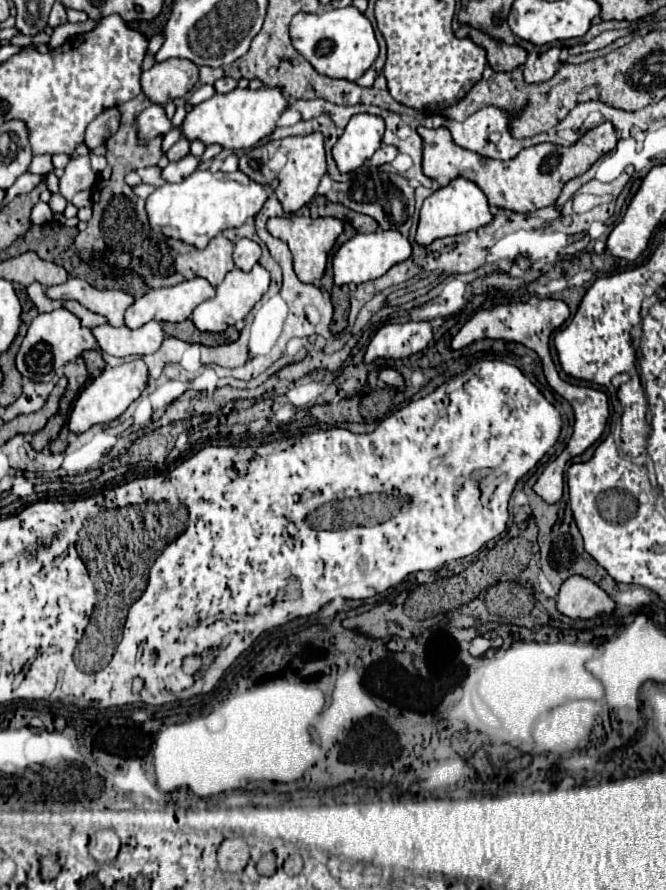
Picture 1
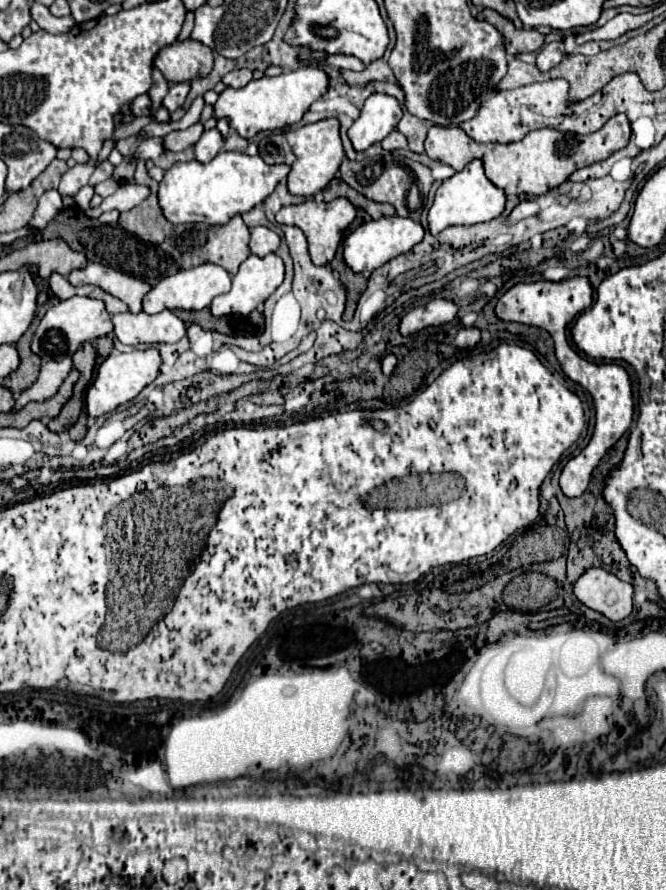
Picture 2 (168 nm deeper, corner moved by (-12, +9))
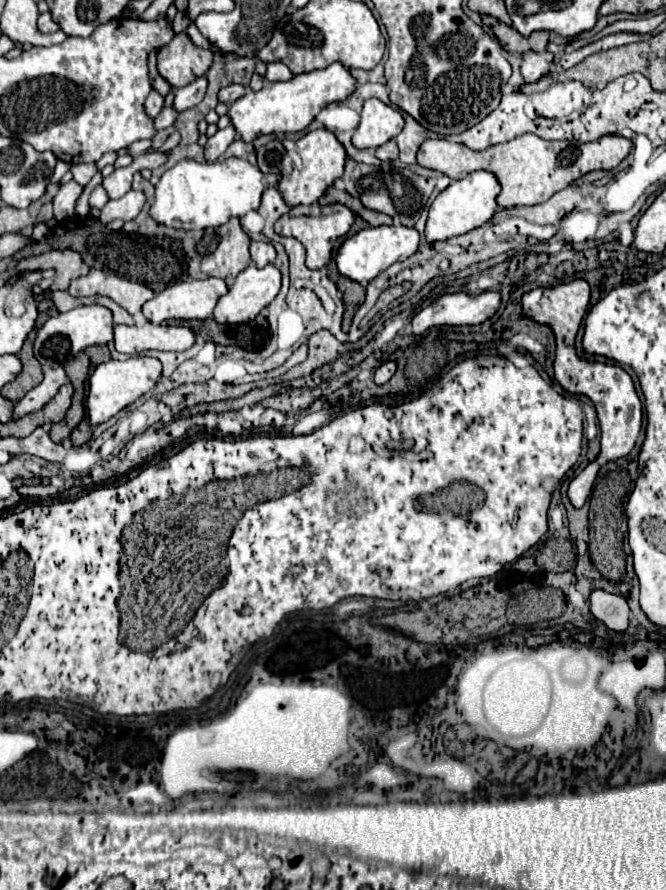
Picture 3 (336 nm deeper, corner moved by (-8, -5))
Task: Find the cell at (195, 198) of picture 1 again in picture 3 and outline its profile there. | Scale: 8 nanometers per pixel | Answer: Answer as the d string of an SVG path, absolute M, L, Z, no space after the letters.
M229 157L211 163L181 159L171 169L167 169L155 185L155 203L151 205L149 213L157 223L175 229L219 227L221 223L227 223L231 217L241 217L247 211L257 209L263 191L277 183L279 175L265 175L247 159Z

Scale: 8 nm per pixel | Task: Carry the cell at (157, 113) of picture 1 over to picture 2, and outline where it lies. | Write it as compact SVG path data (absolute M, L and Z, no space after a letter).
M189 83L171 85L171 87L169 87L169 93L167 93L165 99L163 99L163 107L165 107L169 113L177 111L177 109L183 105L187 93L189 93Z

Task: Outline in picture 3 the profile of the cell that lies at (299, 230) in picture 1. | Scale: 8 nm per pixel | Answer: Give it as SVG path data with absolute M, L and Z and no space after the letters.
M315 203L304 206L299 205L292 207L290 212L281 216L274 225L274 230L279 235L285 235L285 237L295 237L303 243L303 247L307 249L307 267L313 267L313 269L321 269L329 263L331 259L331 251L333 251L333 245L335 241L339 239L339 235L345 235L353 223L355 215L349 207L336 203L328 206L321 206L316 203L316 215L315 215Z

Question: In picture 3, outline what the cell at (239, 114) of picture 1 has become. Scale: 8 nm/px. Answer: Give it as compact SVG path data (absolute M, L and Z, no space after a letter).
M331 63L325 69L301 73L289 81L267 83L267 87L259 91L247 91L241 99L237 99L229 117L243 141L253 141L259 135L275 135L275 133L297 133L307 129L307 125L317 117L317 113L335 101L345 101L353 95L357 87L355 77L343 63Z

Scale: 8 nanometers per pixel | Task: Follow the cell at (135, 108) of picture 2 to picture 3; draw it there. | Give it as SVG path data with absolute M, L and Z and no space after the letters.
M153 89L149 93L149 97L147 97L147 103L145 103L145 107L149 111L149 117L157 117L161 113L161 109L163 109L163 103L165 103L165 97Z

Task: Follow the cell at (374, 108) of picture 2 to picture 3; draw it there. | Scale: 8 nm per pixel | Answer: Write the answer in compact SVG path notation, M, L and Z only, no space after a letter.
M369 99L361 111L361 123L353 135L353 145L359 149L375 149L397 137L405 125L401 111L385 105L379 99Z

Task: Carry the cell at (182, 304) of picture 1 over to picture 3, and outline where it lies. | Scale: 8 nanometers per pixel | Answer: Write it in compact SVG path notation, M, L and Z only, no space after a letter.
M219 277L191 279L157 293L143 305L143 313L151 323L163 323L167 319L207 319L225 293L227 285Z

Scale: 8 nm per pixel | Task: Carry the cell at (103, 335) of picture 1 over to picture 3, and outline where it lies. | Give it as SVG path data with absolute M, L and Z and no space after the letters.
M145 323L143 327L115 325L115 347L119 353L135 355L139 351L187 351L195 343L195 331L187 327Z

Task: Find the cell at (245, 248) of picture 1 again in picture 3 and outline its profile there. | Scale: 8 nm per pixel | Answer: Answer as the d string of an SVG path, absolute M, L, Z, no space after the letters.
M251 241L251 259L257 267L265 267L275 261L275 249L269 241Z

